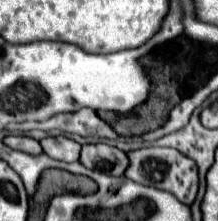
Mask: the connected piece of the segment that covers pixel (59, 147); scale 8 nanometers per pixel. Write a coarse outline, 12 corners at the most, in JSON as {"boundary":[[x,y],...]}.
{"boundary":[[45,137],[43,153],[77,161],[81,145],[67,137]]}

